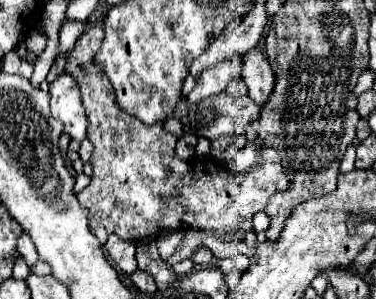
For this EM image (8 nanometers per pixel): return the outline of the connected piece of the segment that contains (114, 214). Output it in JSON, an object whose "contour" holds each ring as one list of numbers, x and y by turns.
{"contour":[[96,22,86,28,84,36,78,40,76,48,70,52,70,62,66,66,66,72,72,74,80,86,86,116,88,116,88,130,86,136,94,144,94,156,92,156,92,182,78,192,80,206,88,210,88,222,90,230,96,234,100,244,106,242,110,234,118,234,122,240,154,240,160,234,168,230,186,230,186,228,198,228,198,230,208,230,208,232,218,232,222,234,228,242,244,240,244,234,252,230,252,216,260,210,266,208,268,200,276,192,288,190,288,178,282,170,280,156,274,148,266,146,260,152,260,164,250,168,248,172,234,174,228,170,222,162,218,164,214,158,202,158,202,168,196,165,196,159,191,161,180,160,174,154,176,148,176,136,166,132,160,122,156,124,142,124,138,118,128,116,118,104,114,90,110,86,110,80,106,74,94,64,94,56,100,50,100,44,104,40,104,30,102,22]]}

